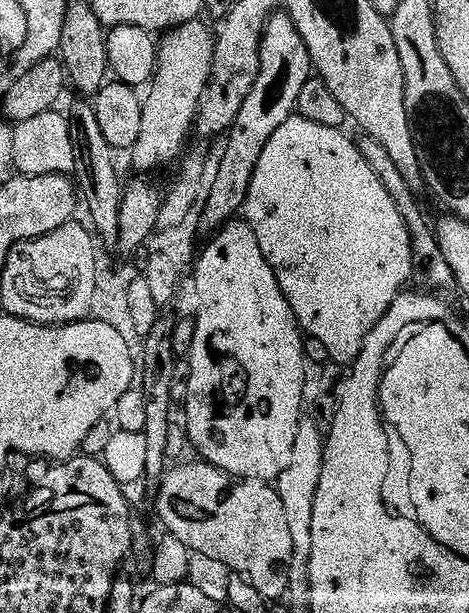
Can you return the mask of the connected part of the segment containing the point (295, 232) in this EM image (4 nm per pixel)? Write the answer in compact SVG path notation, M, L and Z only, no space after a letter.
M292 116L273 132L269 144L261 152L261 160L253 172L253 180L247 189L247 201L245 203L245 221L251 227L253 236L257 236L257 244L261 244L261 252L265 260L269 260L269 268L273 268L273 276L277 276L277 284L289 300L289 308L293 308L293 316L297 320L300 330L304 335L313 340L321 340L325 344L326 351L332 363L340 362L343 368L350 367L358 356L369 332L379 323L381 316L391 307L398 294L404 293L403 286L412 281L415 269L413 268L413 248L411 247L411 233L385 184L377 180L377 172L369 168L365 156L358 148L356 139L346 138L342 129L334 130L325 128L325 124L313 124L313 120L305 120L298 116Z

